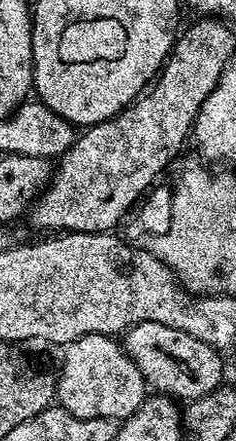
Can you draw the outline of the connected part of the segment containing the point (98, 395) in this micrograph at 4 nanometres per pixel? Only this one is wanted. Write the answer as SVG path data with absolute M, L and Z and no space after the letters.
M107 334L82 336L63 347L62 354L64 363L55 381L55 401L66 412L79 418L123 420L144 403L146 383L142 372L138 372L134 360L130 360L115 337Z

